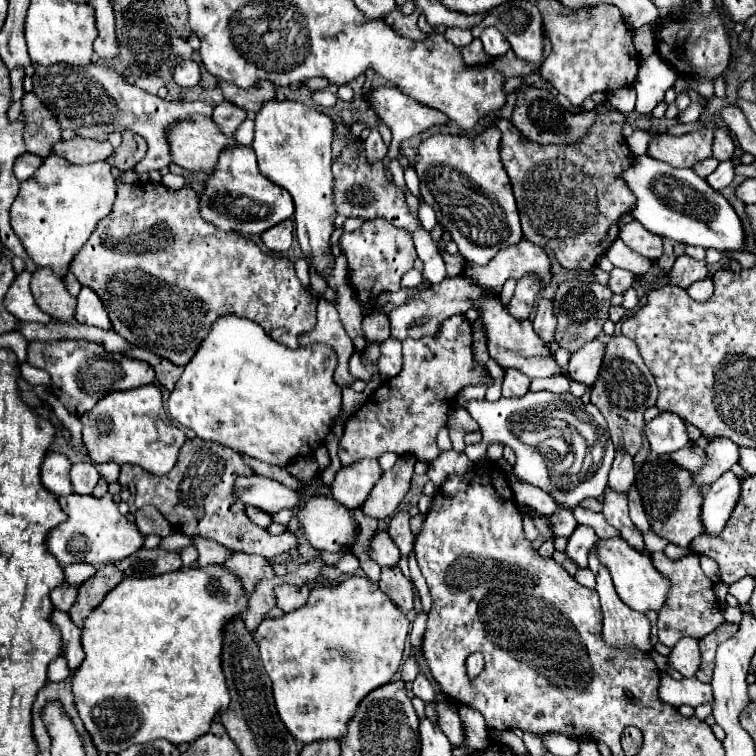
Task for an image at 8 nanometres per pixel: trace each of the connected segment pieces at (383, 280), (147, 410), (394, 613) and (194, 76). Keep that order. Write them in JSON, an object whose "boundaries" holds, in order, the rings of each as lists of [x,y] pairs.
{"boundaries":[[[[368,220],[354,232],[344,232],[340,238],[340,248],[348,256],[350,286],[362,306],[372,306],[382,292],[400,290],[402,276],[414,266],[416,250],[412,236],[400,232],[400,228],[388,224],[386,220]]],[[[154,384],[106,394],[90,412],[80,416],[82,442],[88,450],[90,462],[140,464],[144,470],[156,476],[172,470],[178,460],[178,452],[186,442],[186,434],[170,420],[156,422],[156,414],[166,414],[166,410],[162,404],[162,394]]],[[[350,576],[334,588],[314,588],[308,604],[282,618],[266,618],[254,640],[260,646],[264,668],[272,680],[276,710],[280,712],[292,736],[304,744],[316,740],[338,740],[346,732],[346,722],[356,712],[356,704],[374,688],[388,684],[400,668],[406,636],[406,614],[368,578]]],[[[182,60],[176,68],[174,68],[174,82],[180,88],[192,88],[200,82],[200,68],[194,60]]]]}

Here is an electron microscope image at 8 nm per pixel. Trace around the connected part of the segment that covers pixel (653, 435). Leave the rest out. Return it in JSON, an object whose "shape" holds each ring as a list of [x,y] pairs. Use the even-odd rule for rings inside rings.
{"shape":[[[660,412],[646,424],[646,436],[654,454],[672,454],[690,442],[686,422],[672,412]]]}

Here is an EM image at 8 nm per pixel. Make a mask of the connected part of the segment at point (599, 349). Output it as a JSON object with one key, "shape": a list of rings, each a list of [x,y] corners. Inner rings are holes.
{"shape":[[[592,340],[588,344],[584,344],[576,354],[572,354],[570,364],[568,364],[568,374],[572,380],[582,382],[592,386],[598,378],[602,360],[604,360],[604,352],[606,352],[606,344]]]}

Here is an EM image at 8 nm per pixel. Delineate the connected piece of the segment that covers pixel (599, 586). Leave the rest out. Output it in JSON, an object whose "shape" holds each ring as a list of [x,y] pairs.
{"shape":[[[596,546],[590,550],[590,568],[596,574],[596,592],[600,596],[602,614],[604,614],[604,640],[606,640],[606,644],[618,646],[618,648],[624,648],[624,646],[628,646],[628,648],[640,648],[644,652],[650,652],[652,644],[650,644],[650,622],[648,622],[648,618],[644,614],[628,608],[620,600],[620,596],[614,590],[614,584],[612,584],[608,568],[598,560]]]}

